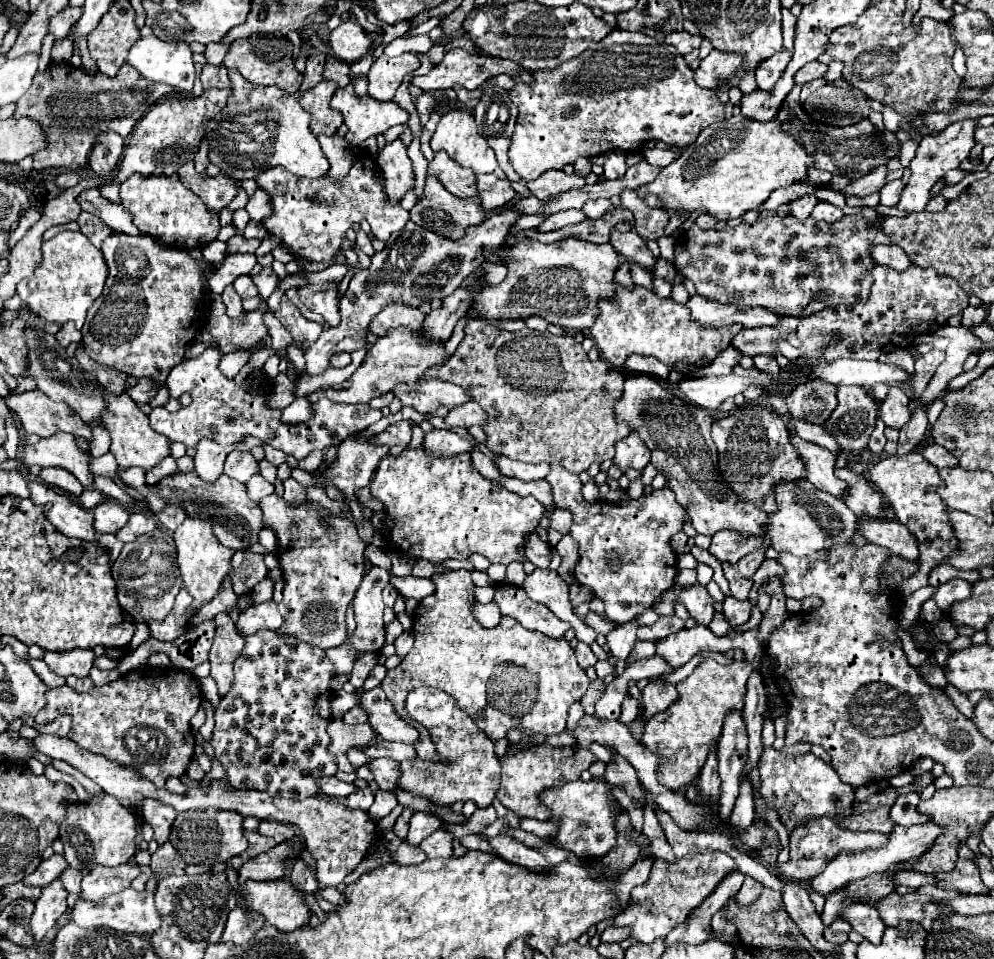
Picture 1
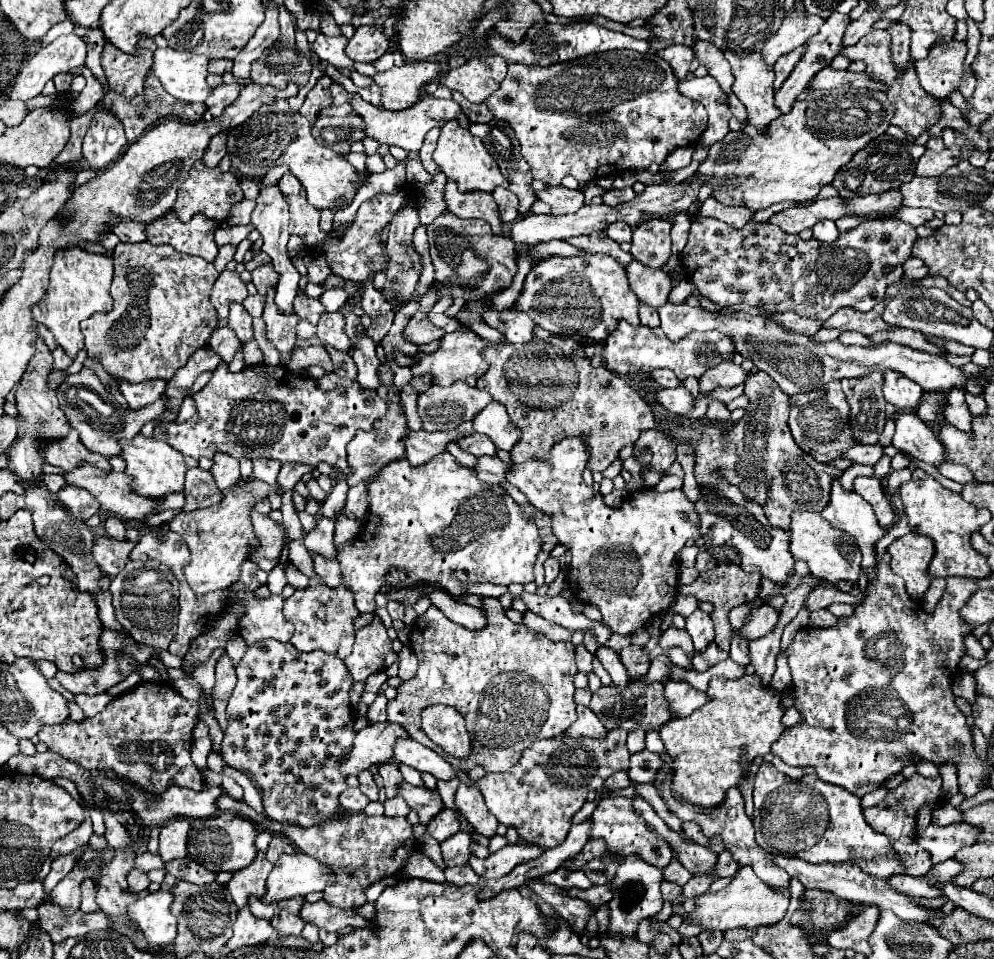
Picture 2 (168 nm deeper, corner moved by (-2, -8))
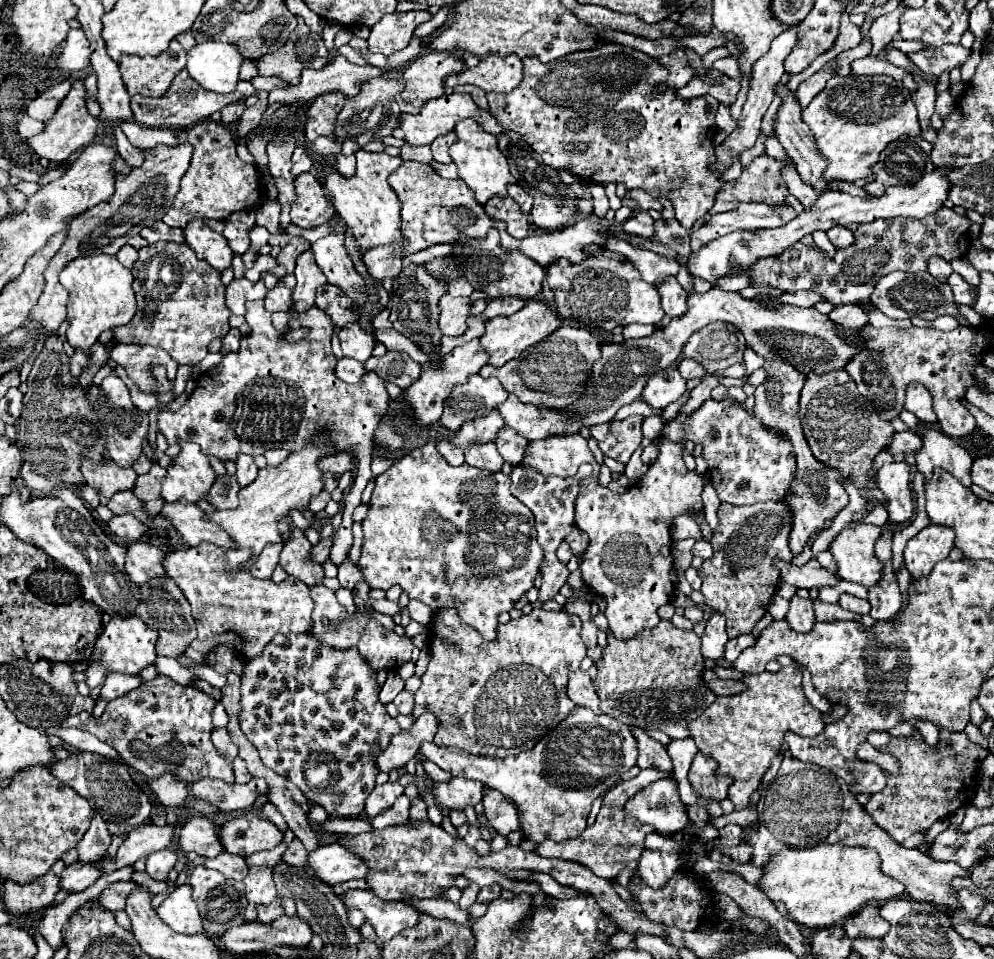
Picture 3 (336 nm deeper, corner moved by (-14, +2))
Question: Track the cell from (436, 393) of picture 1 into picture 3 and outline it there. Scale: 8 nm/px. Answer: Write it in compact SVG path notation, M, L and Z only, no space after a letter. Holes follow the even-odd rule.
M472 374L466 384L452 388L444 404L440 426L454 432L460 428L460 424L478 416L486 416L506 398L508 392L502 388L498 378L482 378L480 374Z

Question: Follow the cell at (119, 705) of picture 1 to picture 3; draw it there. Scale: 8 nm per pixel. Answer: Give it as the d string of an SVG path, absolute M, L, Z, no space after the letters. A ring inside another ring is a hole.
M156 676L150 682L142 682L126 696L108 702L100 718L94 718L92 714L72 714L72 718L66 718L62 726L80 728L98 736L114 746L128 766L148 778L170 770L182 780L218 778L232 784L232 764L228 764L210 742L210 732L214 728L210 712L214 706L216 698L210 694L194 686L180 686L168 676Z

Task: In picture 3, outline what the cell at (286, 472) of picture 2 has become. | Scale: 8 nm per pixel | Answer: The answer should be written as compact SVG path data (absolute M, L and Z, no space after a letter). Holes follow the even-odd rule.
M334 454L332 458L322 458L320 460L320 470L336 474L336 472L346 472L346 470L354 470L354 462L350 454Z

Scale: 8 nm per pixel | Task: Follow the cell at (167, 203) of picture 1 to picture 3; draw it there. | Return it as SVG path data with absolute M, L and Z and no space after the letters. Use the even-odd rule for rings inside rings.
M194 218L184 228L186 244L196 252L198 258L210 262L216 270L224 270L230 266L234 252L230 250L226 238L218 232L214 232L204 220Z

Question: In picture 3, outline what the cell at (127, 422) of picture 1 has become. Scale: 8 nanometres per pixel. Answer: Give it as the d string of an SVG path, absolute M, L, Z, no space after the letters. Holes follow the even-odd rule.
M180 442L180 452L172 456L172 464L166 468L162 496L170 502L180 498L198 502L210 490L214 478L216 474L200 446L192 442Z

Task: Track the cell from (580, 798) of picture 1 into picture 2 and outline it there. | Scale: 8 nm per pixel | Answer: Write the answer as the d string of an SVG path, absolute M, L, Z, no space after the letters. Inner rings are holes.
M604 798L600 806L592 814L592 836L600 836L606 840L610 852L620 852L620 856L640 854L640 858L652 866L664 868L672 860L672 852L668 842L656 836L648 826L646 820L634 810L630 798Z

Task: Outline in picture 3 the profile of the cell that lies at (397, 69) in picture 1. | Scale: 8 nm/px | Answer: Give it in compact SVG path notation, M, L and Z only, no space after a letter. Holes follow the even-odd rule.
M428 52L424 56L418 56L402 70L402 80L406 84L402 98L408 104L420 108L424 102L442 96L444 78L460 72L462 68L462 60L450 52Z

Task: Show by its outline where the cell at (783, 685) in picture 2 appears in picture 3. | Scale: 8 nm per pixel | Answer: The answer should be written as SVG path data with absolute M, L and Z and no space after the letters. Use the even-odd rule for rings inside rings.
M794 596L790 600L790 608L788 608L788 614L786 614L784 620L796 632L810 632L812 624L816 622L814 610L812 610L812 602L804 600L800 596Z

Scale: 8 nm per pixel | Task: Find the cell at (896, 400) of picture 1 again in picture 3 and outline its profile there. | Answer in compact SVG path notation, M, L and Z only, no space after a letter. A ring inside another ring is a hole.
M920 424L920 438L922 448L916 450L914 456L918 470L924 472L926 478L930 478L934 468L942 468L952 476L962 476L964 486L972 484L970 480L972 454L964 446L946 436L934 424Z

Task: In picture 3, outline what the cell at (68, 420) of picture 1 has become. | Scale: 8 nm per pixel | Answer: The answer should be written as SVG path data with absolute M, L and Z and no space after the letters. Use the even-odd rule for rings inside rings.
M80 458L80 470L84 474L84 480L92 488L100 490L106 500L118 490L132 490L138 476L132 468L116 466L106 458L100 458L100 462L94 462L92 458Z

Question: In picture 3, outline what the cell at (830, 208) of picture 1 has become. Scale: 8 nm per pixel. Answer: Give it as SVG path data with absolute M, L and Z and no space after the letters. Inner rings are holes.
M832 226L826 234L828 234L828 238L830 238L830 242L834 246L850 246L854 242L852 232L848 228L844 228L844 226Z

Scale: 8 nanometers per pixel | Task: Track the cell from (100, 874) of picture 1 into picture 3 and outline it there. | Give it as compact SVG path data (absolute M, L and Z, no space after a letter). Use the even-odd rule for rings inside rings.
M158 850L156 854L150 854L146 860L146 872L154 880L166 880L168 872L174 868L178 856L172 850Z

